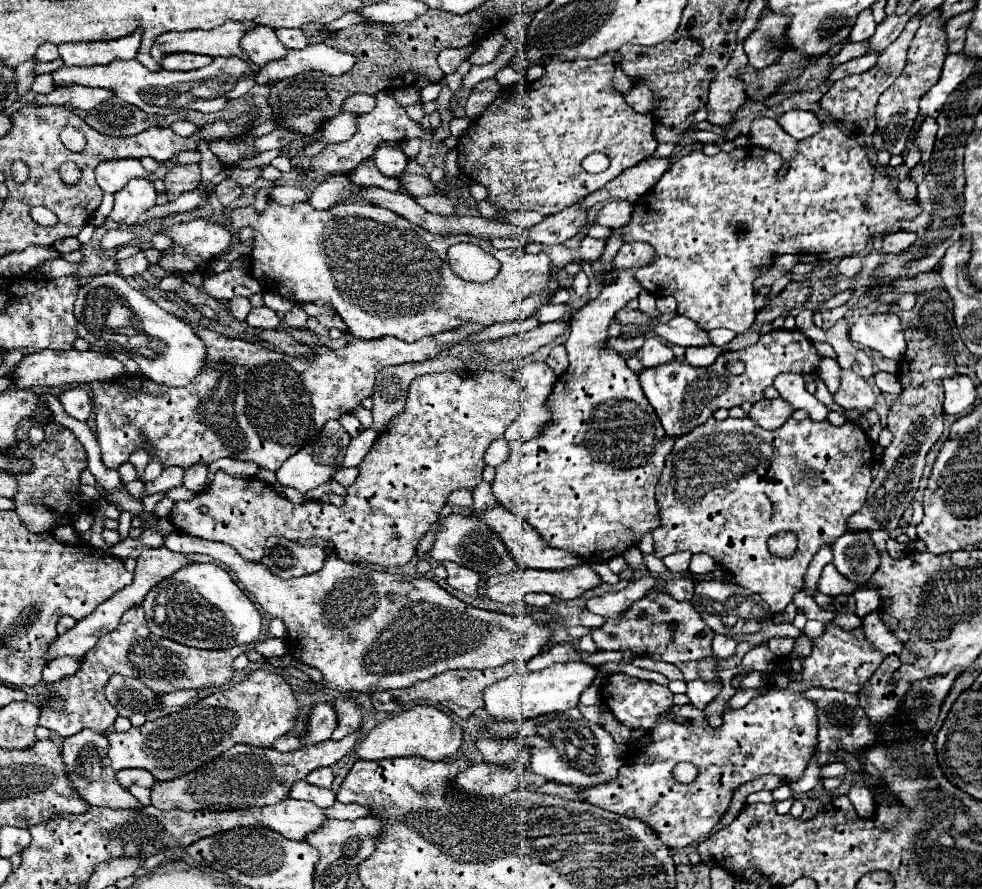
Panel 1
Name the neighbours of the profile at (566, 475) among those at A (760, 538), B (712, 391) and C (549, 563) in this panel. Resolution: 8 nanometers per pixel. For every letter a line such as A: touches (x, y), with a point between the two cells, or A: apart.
A: touches (656, 486)
B: touches (653, 408)
C: touches (542, 535)

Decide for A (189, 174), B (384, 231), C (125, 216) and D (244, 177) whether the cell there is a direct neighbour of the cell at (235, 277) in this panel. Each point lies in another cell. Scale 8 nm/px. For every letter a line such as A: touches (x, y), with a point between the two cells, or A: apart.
A: apart
B: touches (256, 279)
C: apart
D: apart

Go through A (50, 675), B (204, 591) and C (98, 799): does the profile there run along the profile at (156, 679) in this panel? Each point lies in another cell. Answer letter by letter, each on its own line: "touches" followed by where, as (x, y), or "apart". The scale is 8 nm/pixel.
A: touches (67, 676)
B: touches (180, 642)
C: touches (86, 728)

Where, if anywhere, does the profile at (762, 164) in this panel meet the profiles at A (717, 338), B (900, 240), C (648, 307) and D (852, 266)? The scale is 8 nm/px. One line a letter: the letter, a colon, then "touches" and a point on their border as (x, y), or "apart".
A: touches (725, 328)
B: touches (892, 232)
C: touches (649, 292)
D: touches (846, 256)

